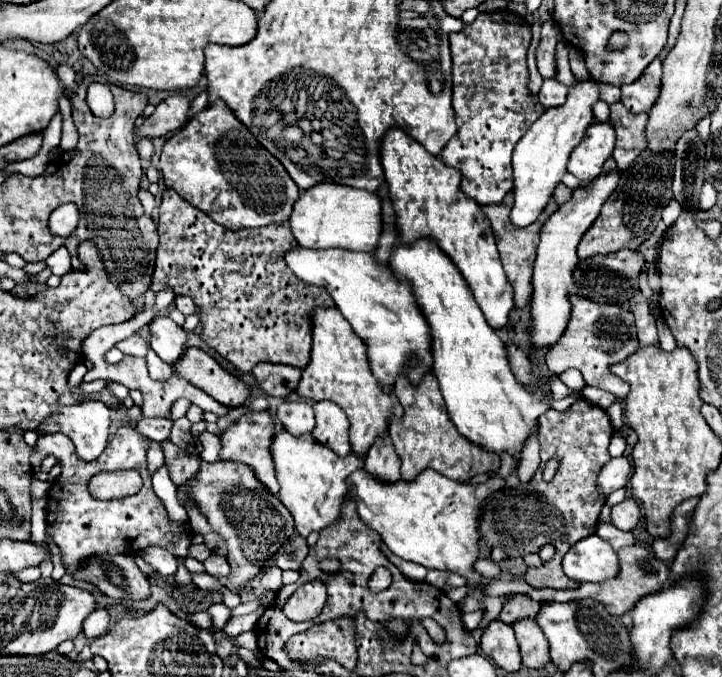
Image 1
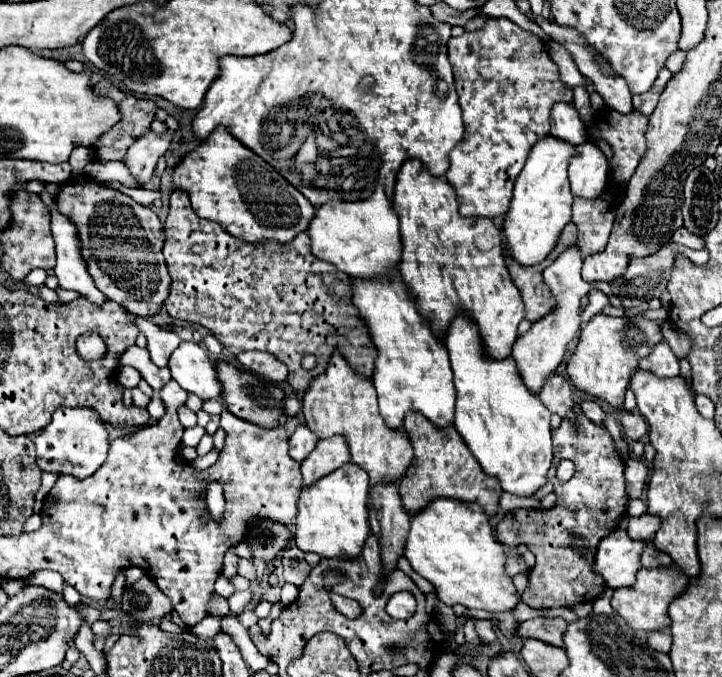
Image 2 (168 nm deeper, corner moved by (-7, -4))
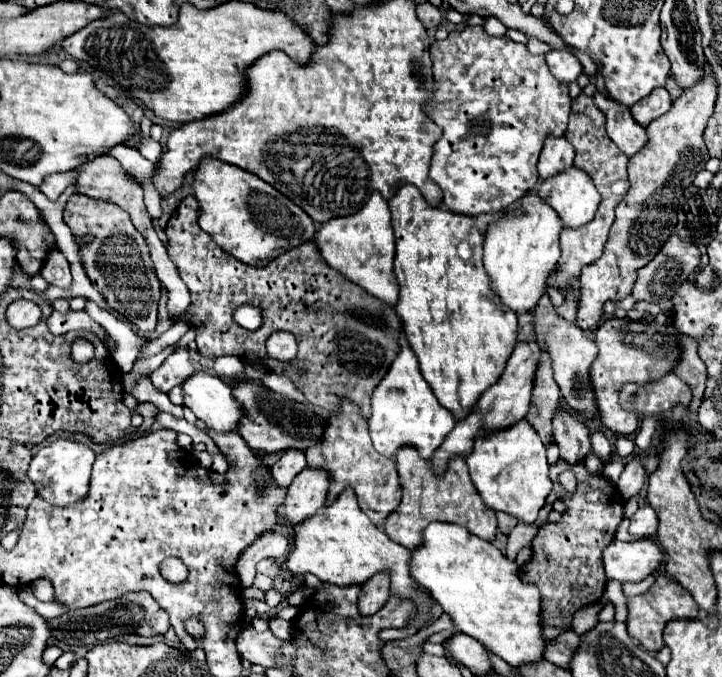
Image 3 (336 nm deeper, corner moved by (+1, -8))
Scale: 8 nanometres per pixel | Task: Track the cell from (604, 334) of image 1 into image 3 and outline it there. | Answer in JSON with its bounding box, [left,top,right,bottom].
[590,319,680,435]

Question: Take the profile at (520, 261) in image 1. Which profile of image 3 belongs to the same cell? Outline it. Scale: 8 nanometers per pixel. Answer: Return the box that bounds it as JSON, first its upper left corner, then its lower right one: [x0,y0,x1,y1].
[530,295,598,417]

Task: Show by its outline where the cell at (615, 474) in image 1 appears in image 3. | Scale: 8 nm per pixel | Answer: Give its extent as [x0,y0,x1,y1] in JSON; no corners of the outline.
[616,457,646,499]

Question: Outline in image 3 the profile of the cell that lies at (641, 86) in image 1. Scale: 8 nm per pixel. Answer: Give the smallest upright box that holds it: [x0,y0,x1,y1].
[630,87,672,127]

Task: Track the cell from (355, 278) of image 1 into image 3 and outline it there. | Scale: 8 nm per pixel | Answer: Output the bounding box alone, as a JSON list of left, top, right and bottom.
[368,331,456,459]

